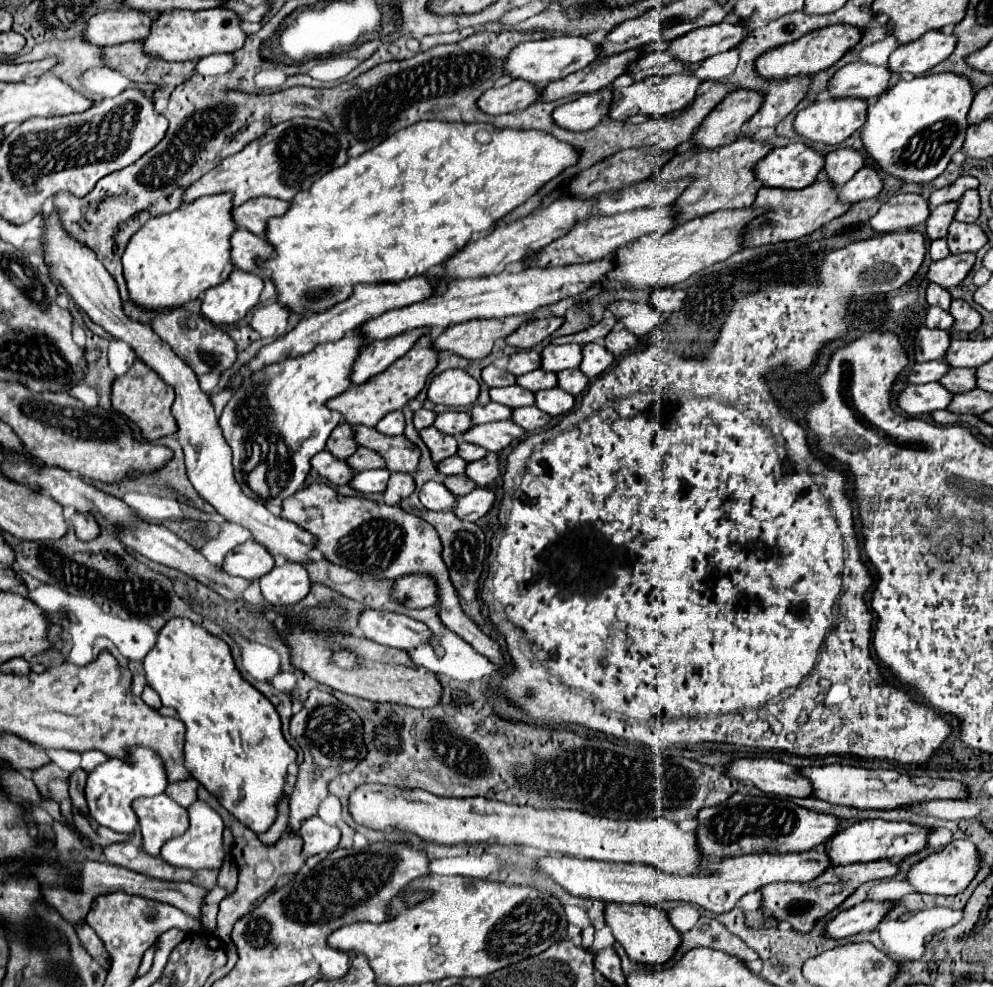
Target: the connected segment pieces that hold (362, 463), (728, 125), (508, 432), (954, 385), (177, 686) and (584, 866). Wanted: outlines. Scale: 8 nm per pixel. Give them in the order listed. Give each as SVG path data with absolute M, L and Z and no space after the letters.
M358 448L348 460L346 464L352 468L352 470L376 470L376 468L384 468L384 460L382 456L378 456L376 452L368 450L368 448Z
M732 90L720 106L716 106L710 116L704 120L696 136L692 136L690 144L698 144L704 148L718 148L730 144L740 136L740 128L748 122L762 106L762 94L756 90Z
M512 420L488 422L488 424L472 426L472 428L468 428L468 432L462 434L462 438L466 442L482 446L488 452L504 450L506 446L510 446L512 442L516 442L520 436L524 436L524 430L520 426L516 426Z
M950 368L938 382L944 388L948 388L948 392L952 392L952 394L974 390L976 388L974 368Z
M172 618L158 632L158 642L146 654L142 664L146 678L158 692L162 704L174 708L186 726L184 756L192 778L220 798L220 804L254 834L264 834L278 816L278 804L284 798L288 766L296 762L296 750L284 740L280 716L272 702L240 676L228 644L208 634L202 626L196 626L188 618Z
M812 848L796 854L748 854L738 858L724 858L722 862L704 862L714 874L664 874L652 866L644 864L614 864L598 860L582 860L570 856L542 856L538 858L538 868L544 870L556 884L568 890L572 896L598 898L604 902L642 902L660 904L668 900L692 902L714 914L730 912L736 902L750 892L760 890L772 882L808 882L820 872L832 866L830 856L824 848Z

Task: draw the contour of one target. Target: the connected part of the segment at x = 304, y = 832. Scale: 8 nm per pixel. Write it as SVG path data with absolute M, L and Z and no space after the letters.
M318 816L304 820L300 828L300 836L304 840L304 850L302 850L304 858L310 858L320 852L332 852L340 842L340 830L336 826L326 824Z

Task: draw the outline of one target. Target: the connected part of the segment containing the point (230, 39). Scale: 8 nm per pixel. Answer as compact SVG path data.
M228 8L216 10L172 10L154 16L150 36L144 40L144 50L152 56L160 56L162 60L196 60L210 54L220 52L236 52L246 42L246 32L242 30L242 22L238 14Z

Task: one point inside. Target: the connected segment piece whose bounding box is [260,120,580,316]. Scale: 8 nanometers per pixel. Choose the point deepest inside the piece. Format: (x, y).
(407, 205)

